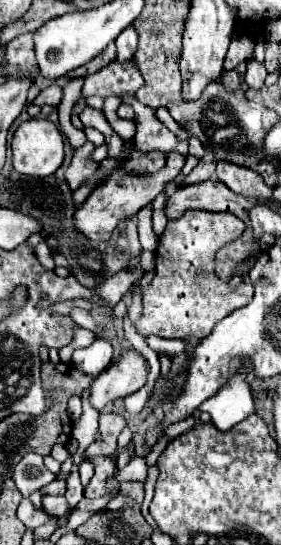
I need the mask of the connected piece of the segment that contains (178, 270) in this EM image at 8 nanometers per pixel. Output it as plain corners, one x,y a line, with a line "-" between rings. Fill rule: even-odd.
186,210
180,218
170,220
158,238
158,248
156,248
156,266
154,266
154,278
144,286
142,290
142,315
134,326
139,334
143,337
149,335
160,336
160,338
196,338
202,340
206,338
214,324
232,314
234,310
246,306
252,296
254,288
250,282
240,282
238,286
230,286
226,280
220,280
214,268
214,258
216,252
234,242
236,238
242,236
244,232
244,222
236,218
234,214
226,212
206,212
206,210

